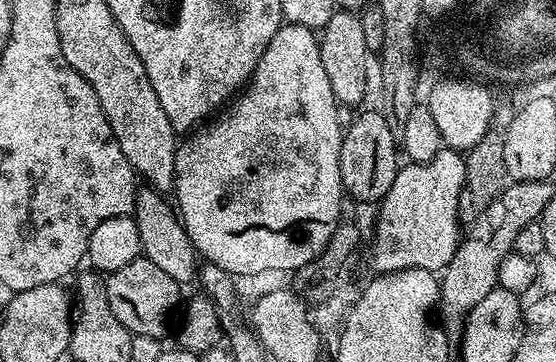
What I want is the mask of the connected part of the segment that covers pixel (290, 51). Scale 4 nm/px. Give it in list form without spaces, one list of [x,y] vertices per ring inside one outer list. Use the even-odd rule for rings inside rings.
[[[284,22],[283,26],[277,29],[277,33],[269,41],[261,61],[257,61],[255,71],[251,74],[249,82],[234,96],[230,106],[220,110],[218,112],[219,117],[206,122],[203,125],[205,127],[200,126],[198,129],[192,130],[184,138],[188,139],[184,143],[182,140],[175,148],[173,199],[176,199],[174,202],[177,204],[177,214],[182,219],[183,228],[189,233],[196,252],[206,262],[225,269],[231,275],[242,277],[242,275],[263,275],[266,271],[292,271],[295,273],[306,263],[318,257],[321,251],[325,249],[330,237],[333,236],[333,231],[337,229],[343,215],[341,213],[345,192],[341,181],[341,141],[345,127],[342,122],[339,124],[339,112],[341,112],[341,107],[336,102],[333,90],[329,85],[329,79],[325,75],[325,68],[321,65],[321,53],[319,52],[319,40],[316,32],[310,27]]]

